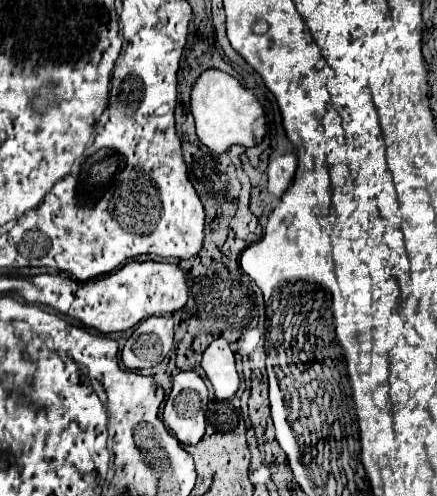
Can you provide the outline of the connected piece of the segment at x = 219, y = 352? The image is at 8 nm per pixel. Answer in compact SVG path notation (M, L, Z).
M214 339L202 355L202 369L214 387L216 399L228 399L236 393L240 377L234 365L234 353L224 339Z

